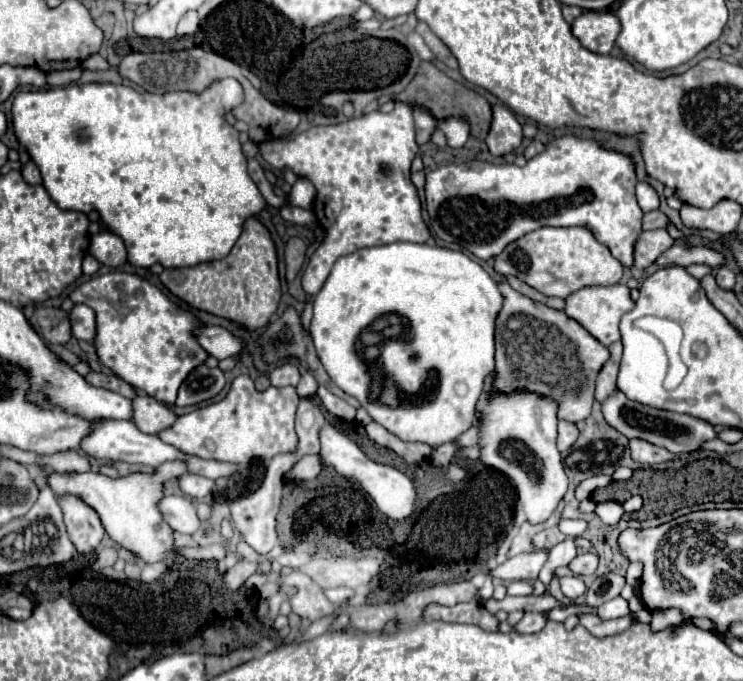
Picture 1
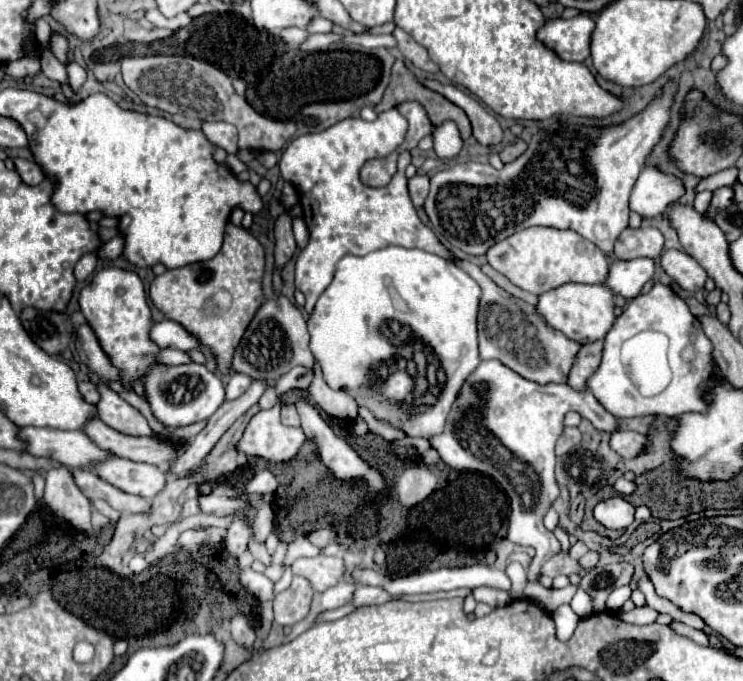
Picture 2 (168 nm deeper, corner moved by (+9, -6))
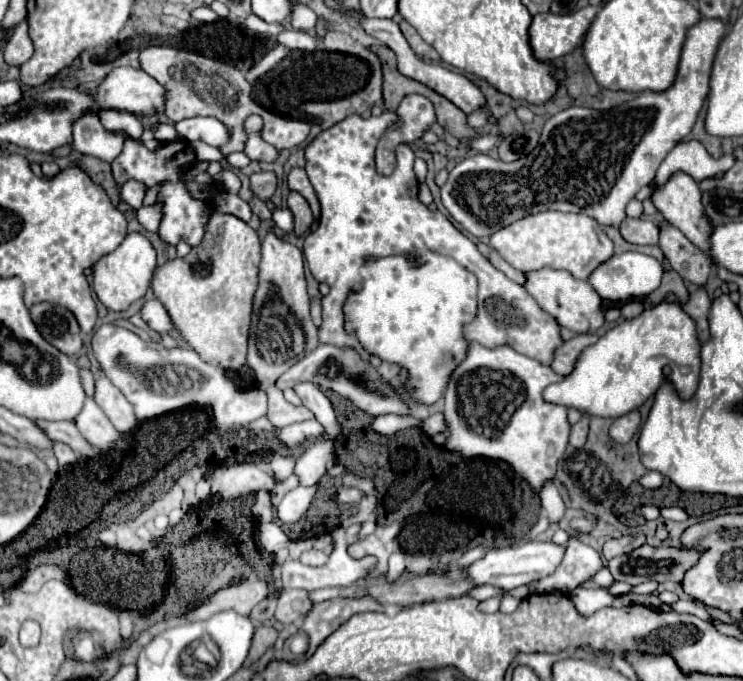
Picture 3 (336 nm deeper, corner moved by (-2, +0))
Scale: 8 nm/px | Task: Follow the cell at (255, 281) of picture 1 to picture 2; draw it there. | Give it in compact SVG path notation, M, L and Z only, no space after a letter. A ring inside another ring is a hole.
M230 222L226 226L224 246L212 260L166 270L164 274L156 276L150 284L150 298L154 306L166 314L166 318L180 322L204 346L208 346L218 360L218 372L226 374L230 372L228 366L232 362L232 354L240 338L244 336L252 316L264 302L262 278L264 248L252 234ZM218 292L228 292L232 298L226 310L212 310L212 304L206 304L212 302Z

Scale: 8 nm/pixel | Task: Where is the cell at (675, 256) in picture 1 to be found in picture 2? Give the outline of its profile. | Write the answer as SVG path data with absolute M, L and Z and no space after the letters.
M634 258L628 262L614 262L610 266L610 274L606 280L606 286L614 294L622 294L626 300L640 294L640 288L652 280L652 274L656 270L656 262L652 258Z

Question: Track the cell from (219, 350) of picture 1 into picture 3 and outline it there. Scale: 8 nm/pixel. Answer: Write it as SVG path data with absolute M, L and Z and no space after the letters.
M145 300L141 306L141 318L147 322L147 326L159 334L165 334L173 328L171 318L163 304L159 300Z

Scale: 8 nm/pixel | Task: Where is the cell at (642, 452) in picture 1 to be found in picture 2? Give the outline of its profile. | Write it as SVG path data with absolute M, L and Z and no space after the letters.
M618 430L610 436L610 448L618 452L624 460L632 460L646 452L650 446L650 440L644 434L632 432L632 430Z

